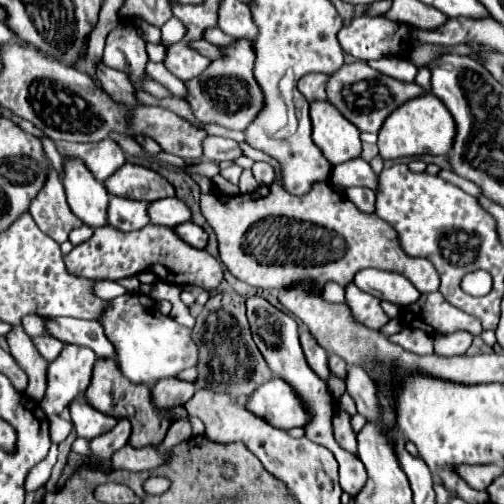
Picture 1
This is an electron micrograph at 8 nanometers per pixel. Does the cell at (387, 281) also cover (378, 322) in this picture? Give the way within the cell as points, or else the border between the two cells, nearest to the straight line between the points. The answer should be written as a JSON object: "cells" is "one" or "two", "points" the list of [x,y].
{"cells":"two","points":[[352,283],[355,283],[359,290],[379,298],[380,301]]}

